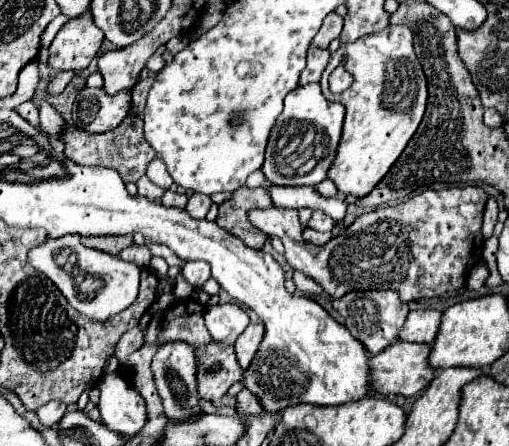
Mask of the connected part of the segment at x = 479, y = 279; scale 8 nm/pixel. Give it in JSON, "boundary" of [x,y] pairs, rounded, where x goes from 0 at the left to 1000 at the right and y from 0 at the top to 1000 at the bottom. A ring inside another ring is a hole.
{"boundary":[[[941,590],[941,594],[933,594],[933,599],[925,603],[921,626],[917,626],[917,643],[937,652],[937,648],[945,648],[945,643],[953,639],[957,621],[961,621],[961,603],[957,603],[957,594],[953,594],[953,590]]]}

